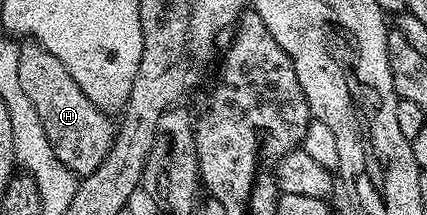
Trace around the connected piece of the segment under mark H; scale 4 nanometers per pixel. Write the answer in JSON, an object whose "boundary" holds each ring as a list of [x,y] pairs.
{"boundary":[[[24,41],[19,44],[18,85],[26,97],[30,97],[30,105],[38,113],[38,121],[42,121],[42,129],[48,138],[48,144],[54,149],[58,161],[66,165],[66,169],[77,177],[94,173],[102,165],[102,161],[110,153],[112,142],[118,134],[117,124],[109,112],[101,110],[78,89],[78,81],[70,77],[66,65],[54,57],[42,44],[35,41]]]}

